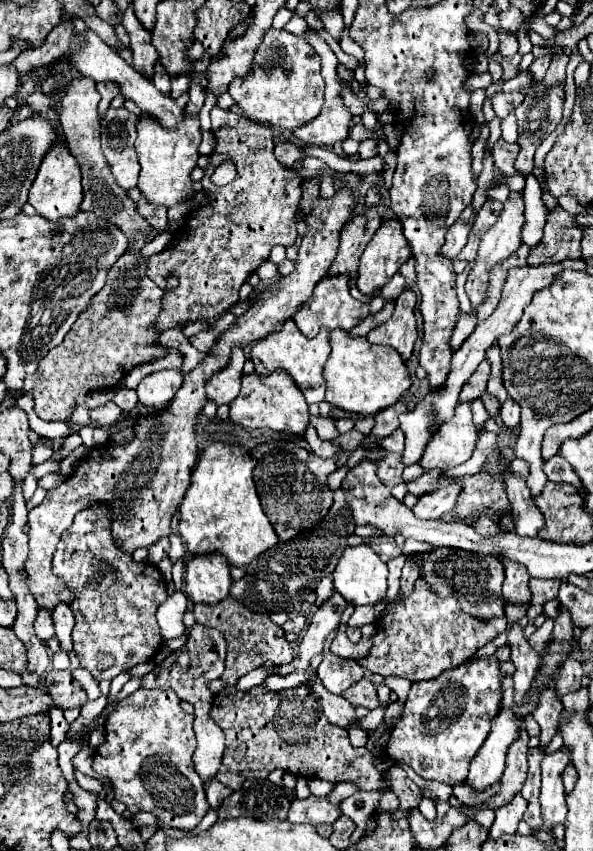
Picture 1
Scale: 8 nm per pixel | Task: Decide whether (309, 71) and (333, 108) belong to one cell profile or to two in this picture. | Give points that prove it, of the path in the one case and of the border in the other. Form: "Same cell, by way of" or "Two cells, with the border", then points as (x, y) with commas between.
Two cells, with the border (309, 122), (317, 118), (317, 115), (320, 115), (325, 102), (325, 82), (321, 73), (321, 58), (310, 44)

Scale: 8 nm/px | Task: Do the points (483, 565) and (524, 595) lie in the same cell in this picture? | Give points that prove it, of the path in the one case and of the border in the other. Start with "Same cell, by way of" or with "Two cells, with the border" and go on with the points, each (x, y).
Two cells, with the border (500, 557), (501, 565), (504, 565), (505, 570), (505, 580), (503, 583), (501, 593), (503, 593), (503, 597), (506, 599), (506, 603)

